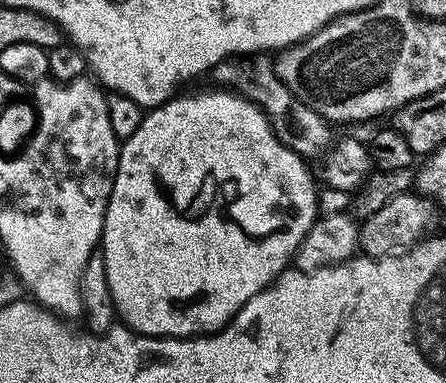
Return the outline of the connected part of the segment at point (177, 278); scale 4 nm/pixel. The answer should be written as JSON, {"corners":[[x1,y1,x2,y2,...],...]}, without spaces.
{"corners":[[214,89,215,91,207,91,204,95,183,95,172,97,166,103,162,103,160,107,150,108,144,114,141,125,137,129,137,133,133,133,133,137,122,140,119,148,119,160,117,161,117,173,113,181,113,189,109,197,109,205,105,209,105,221,103,222,103,237,101,240,101,254,105,261,105,277,109,281,109,293,113,297,113,305,115,306,115,314,126,326,132,331,140,335,153,335,156,337,166,337,169,339,190,339,201,335,214,335,216,331,222,331,231,318,238,313,241,308,247,304,253,297,257,297,257,293,261,293,272,281,278,277,281,272,288,270,289,264,292,262,293,256,297,248,301,245,301,241,305,237,305,233,309,233,309,229,315,223,317,218,317,186,311,180,311,173,307,169,304,156,297,154,293,149,289,149,275,135,275,130,271,127,271,122,267,119,267,115,261,108,250,103,241,95,234,94,226,89]]}

